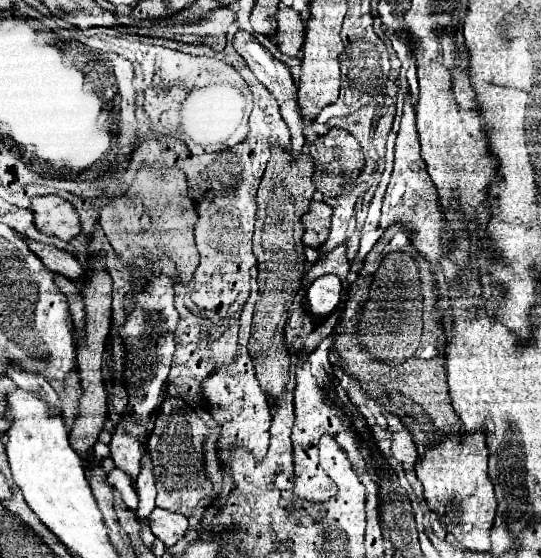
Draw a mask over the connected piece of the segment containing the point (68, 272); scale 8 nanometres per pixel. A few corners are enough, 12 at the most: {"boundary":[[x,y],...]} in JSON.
{"boundary":[[32,240],[30,250],[48,270],[82,280],[84,268],[70,252]]}

